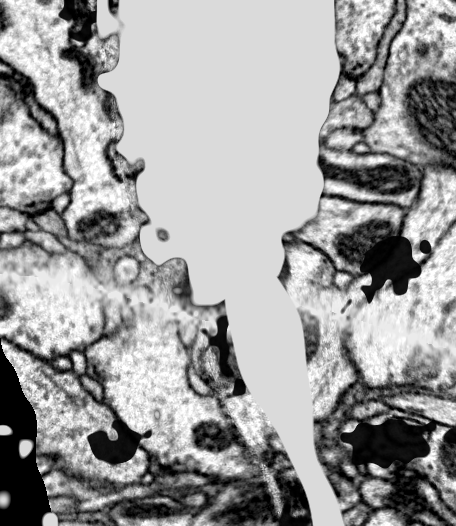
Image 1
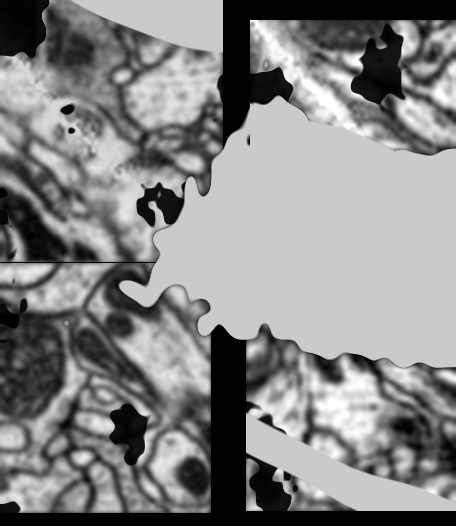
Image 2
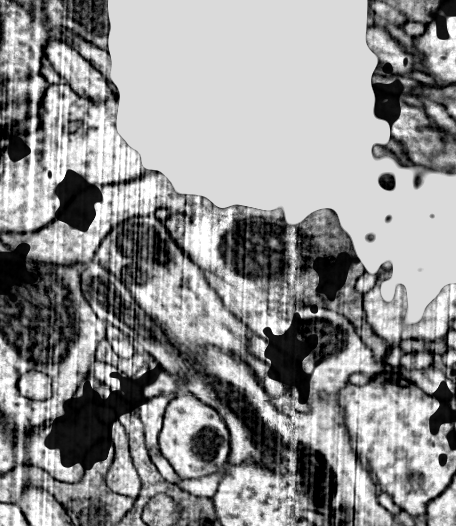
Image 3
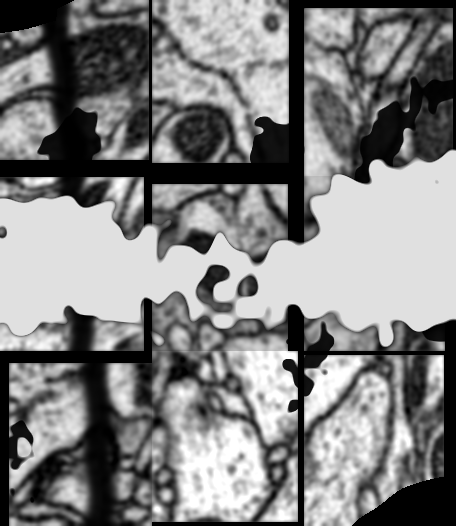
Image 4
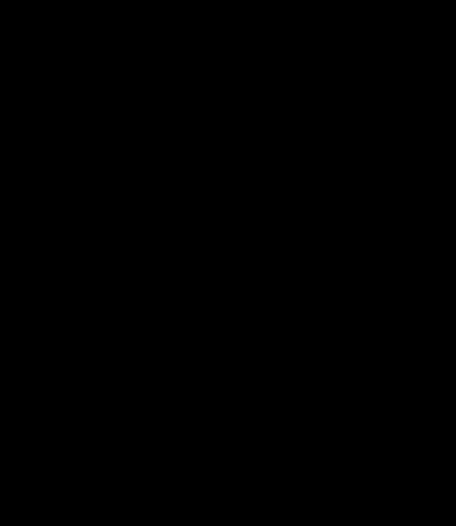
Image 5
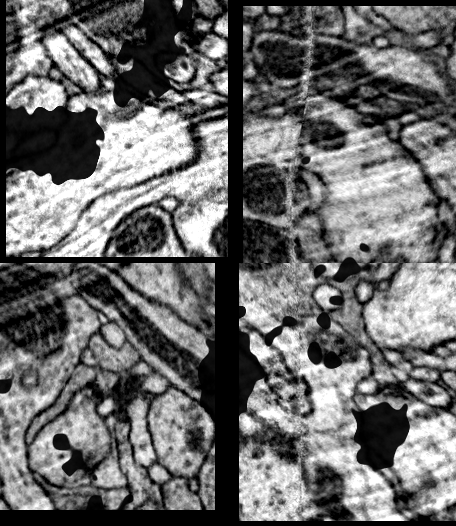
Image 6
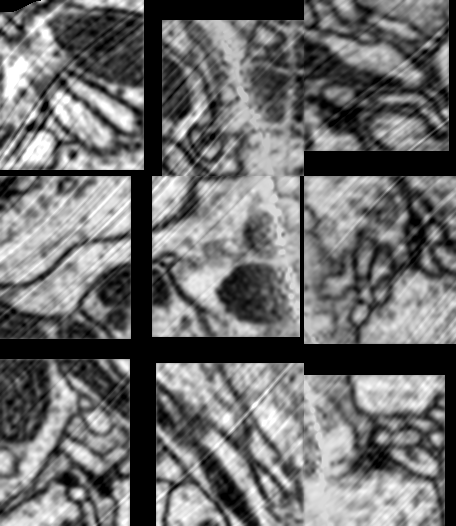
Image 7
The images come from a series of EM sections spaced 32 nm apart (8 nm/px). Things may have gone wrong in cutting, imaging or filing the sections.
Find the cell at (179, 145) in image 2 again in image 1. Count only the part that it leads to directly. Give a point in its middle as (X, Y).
(5, 239)

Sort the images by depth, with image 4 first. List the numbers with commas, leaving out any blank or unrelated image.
4, 1, 6, 7, 3, 2

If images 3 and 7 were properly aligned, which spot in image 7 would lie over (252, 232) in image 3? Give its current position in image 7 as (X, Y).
(254, 278)

